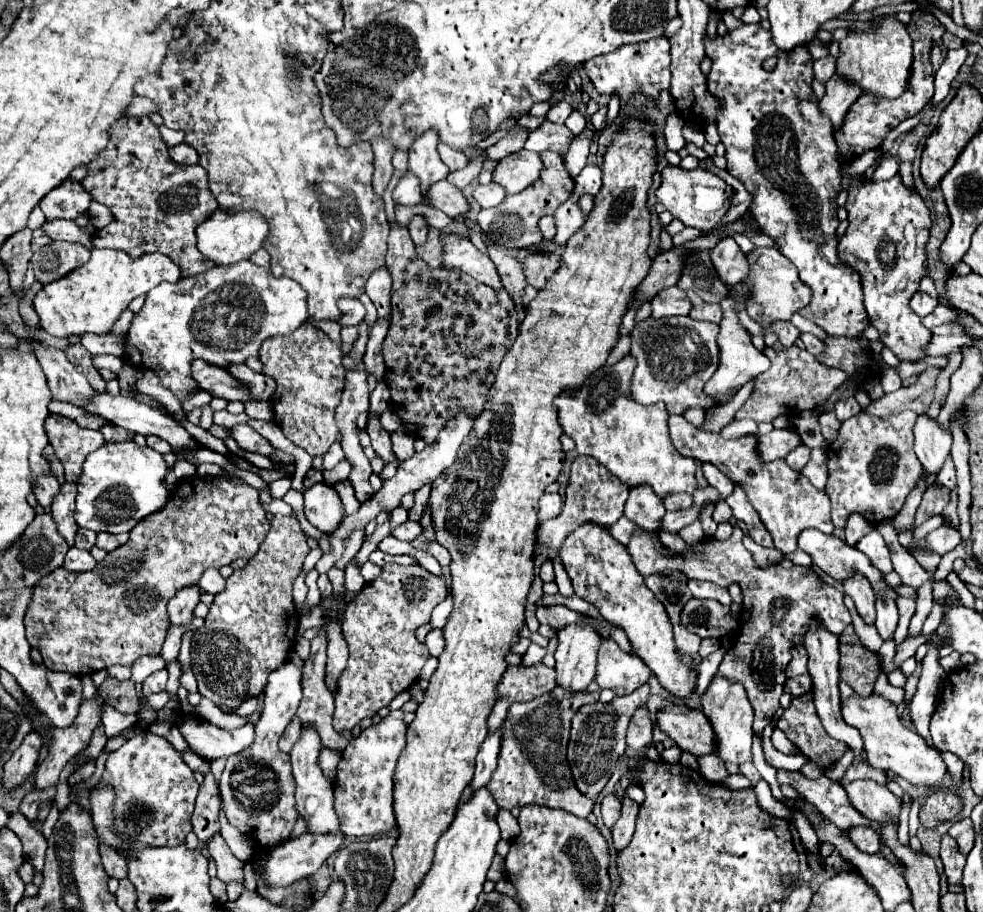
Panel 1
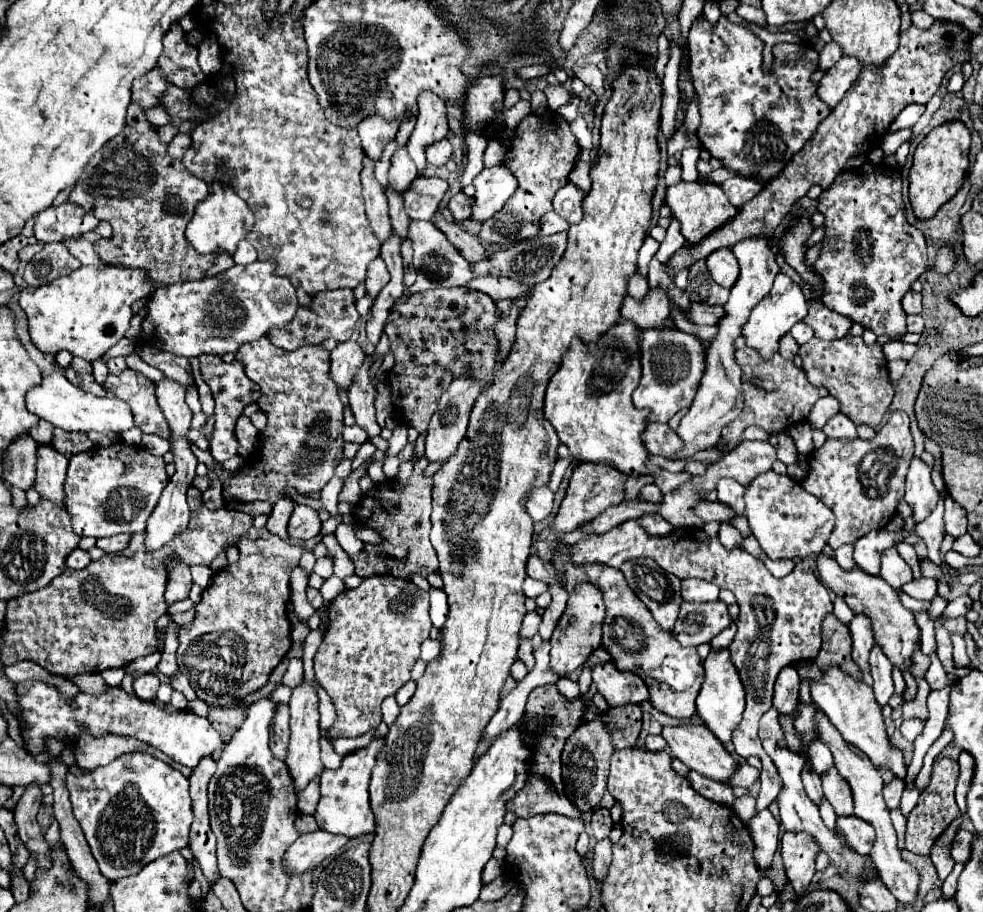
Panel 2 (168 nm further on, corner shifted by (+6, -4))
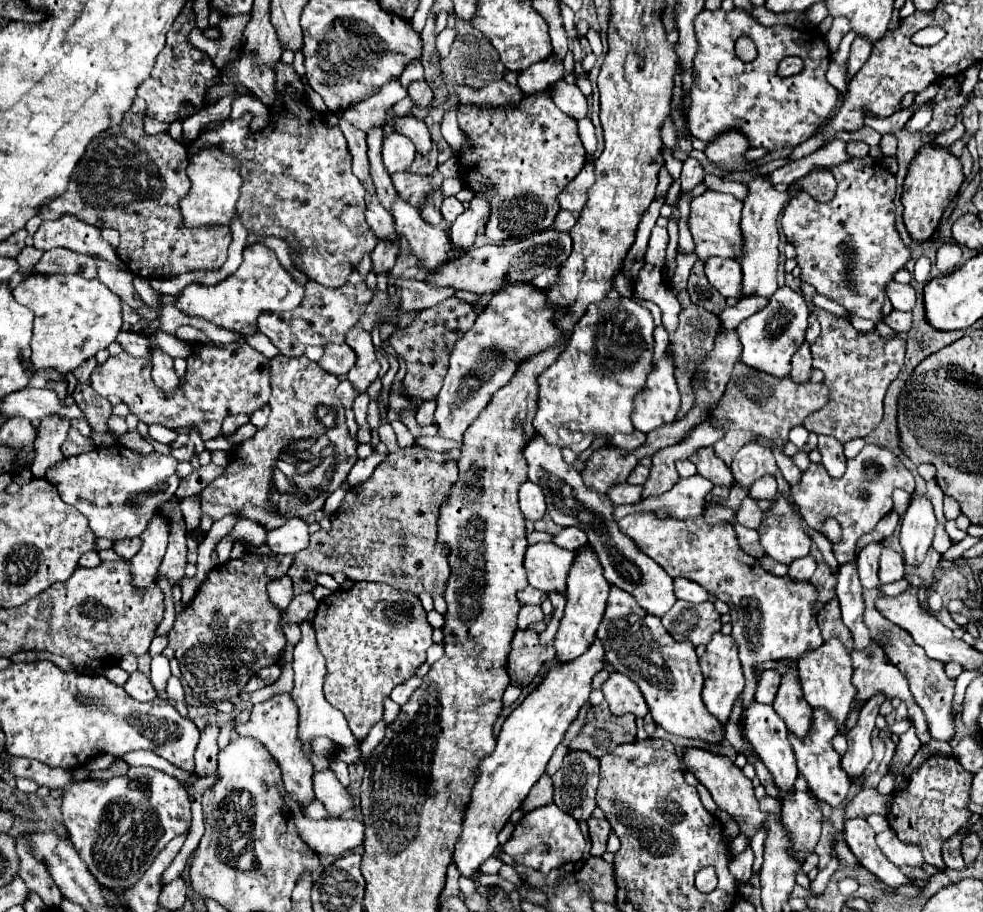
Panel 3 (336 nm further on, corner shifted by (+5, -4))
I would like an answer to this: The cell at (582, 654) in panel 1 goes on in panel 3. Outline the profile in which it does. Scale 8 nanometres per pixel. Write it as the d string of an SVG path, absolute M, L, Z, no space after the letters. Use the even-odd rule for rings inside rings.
M588 547L582 549L578 553L578 559L574 559L574 567L570 567L568 589L566 589L566 611L564 617L560 619L560 627L554 637L554 649L562 663L576 659L582 655L582 651L590 649L592 641L596 639L598 625L602 623L604 617L608 591L610 591L610 583L602 575L602 565L598 557Z

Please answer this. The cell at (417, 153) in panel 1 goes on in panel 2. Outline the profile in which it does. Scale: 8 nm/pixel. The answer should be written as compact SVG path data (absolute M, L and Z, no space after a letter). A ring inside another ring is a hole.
M423 91L417 97L417 125L409 137L409 155L415 161L417 169L425 169L425 147L443 139L449 131L447 127L447 111L445 101L439 95L433 95L431 91Z

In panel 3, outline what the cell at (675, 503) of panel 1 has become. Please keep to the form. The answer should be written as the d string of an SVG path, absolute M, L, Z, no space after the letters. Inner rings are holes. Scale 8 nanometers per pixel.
M620 483L610 491L610 501L612 503L638 503L642 497L642 485L630 485L630 483Z

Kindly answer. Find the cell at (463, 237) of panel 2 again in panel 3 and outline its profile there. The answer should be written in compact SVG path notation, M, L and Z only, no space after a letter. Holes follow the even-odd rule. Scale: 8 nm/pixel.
M438 191L438 195L434 195L434 199L430 199L430 203L426 203L426 207L422 207L422 219L432 223L432 225L440 225L444 223L444 217L440 213L440 203L442 203L442 193Z

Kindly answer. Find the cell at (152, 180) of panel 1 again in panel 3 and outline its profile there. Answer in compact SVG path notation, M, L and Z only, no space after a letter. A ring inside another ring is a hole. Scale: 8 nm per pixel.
M136 97L132 107L126 111L126 119L120 125L110 127L90 143L86 155L80 159L74 175L70 179L68 191L58 199L52 199L42 207L42 219L58 219L64 213L76 215L78 219L94 225L94 227L110 227L120 233L120 245L116 249L122 263L130 273L142 279L162 279L176 277L182 273L198 271L198 269L220 269L226 261L226 251L232 241L230 229L224 226L186 229L180 213L180 199L190 189L190 179L186 173L188 159L186 147L172 139L168 133L148 135L144 131L144 111L146 103L142 97Z

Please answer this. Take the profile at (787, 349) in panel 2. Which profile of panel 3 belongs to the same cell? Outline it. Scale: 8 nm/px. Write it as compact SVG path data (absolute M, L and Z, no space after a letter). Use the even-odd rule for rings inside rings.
M804 341L796 353L792 355L792 379L794 381L808 381L810 379L810 371L812 371L812 357L810 357L810 345Z

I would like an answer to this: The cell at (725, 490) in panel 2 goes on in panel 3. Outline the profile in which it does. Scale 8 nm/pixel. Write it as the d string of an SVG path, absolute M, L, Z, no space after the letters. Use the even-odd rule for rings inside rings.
M704 447L702 451L696 451L690 461L698 467L698 473L706 479L710 479L714 485L722 487L722 489L732 489L732 485L736 483L732 477L730 467L714 453L714 447Z

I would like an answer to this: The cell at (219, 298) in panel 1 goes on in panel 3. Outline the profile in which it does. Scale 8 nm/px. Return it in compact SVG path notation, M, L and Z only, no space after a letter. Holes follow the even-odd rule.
M262 243L246 247L244 261L238 271L216 285L190 283L176 297L176 307L190 317L202 317L216 327L234 331L242 337L258 333L258 317L264 311L290 311L294 309L304 295L304 287L296 285L292 275L280 265L276 253Z

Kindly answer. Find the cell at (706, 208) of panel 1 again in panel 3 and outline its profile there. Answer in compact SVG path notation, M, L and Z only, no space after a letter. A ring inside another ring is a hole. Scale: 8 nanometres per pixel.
M704 191L700 197L692 199L690 203L690 233L696 243L696 255L698 259L706 261L708 257L732 257L738 259L742 255L742 235L740 235L740 213L742 213L742 201L738 201L732 195L718 193L718 191Z

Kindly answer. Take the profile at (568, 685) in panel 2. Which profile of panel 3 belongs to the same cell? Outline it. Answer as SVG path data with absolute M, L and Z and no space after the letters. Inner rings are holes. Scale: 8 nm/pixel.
M596 639L592 647L578 659L554 667L546 679L506 717L496 749L480 761L472 797L462 813L462 833L454 845L452 863L462 877L472 877L480 865L490 859L498 849L498 833L508 823L508 817L520 809L532 785L542 777L546 765L562 741L568 725L576 719L580 707L588 703L592 677L602 669L604 647Z

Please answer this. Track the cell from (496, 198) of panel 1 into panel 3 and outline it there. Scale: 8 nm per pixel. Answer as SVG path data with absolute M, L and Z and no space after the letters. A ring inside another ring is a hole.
M446 197L442 203L442 215L448 223L454 223L454 219L464 211L464 205L456 197Z

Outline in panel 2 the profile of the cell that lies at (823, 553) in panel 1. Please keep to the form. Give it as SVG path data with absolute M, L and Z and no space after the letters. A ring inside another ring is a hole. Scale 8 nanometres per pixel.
M821 555L817 561L817 571L821 575L821 581L839 597L845 599L845 603L853 609L853 613L863 613L871 619L873 629L875 629L875 641L879 643L881 651L885 651L885 657L891 661L893 667L899 667L901 671L911 669L913 665L913 647L917 647L921 643L921 631L915 625L913 613L907 611L901 601L899 595L893 587L889 587L885 581L881 581L879 577L867 575L865 571L861 571L859 567L855 567L853 571L843 571L837 561L829 555Z

